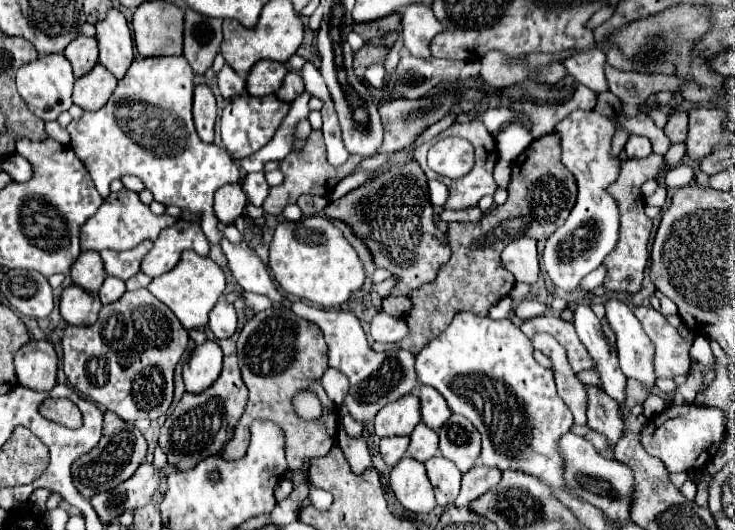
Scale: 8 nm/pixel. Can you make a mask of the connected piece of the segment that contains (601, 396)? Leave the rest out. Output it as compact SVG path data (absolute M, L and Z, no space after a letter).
M585 385L587 389L587 425L605 435L611 447L619 441L623 435L623 419L619 415L619 405L615 405L615 399L611 399L601 387L597 385Z

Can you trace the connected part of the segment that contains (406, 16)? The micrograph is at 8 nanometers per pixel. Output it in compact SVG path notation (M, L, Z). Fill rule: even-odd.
M411 5L403 11L403 43L411 55L429 59L429 43L443 31L445 27L425 5Z

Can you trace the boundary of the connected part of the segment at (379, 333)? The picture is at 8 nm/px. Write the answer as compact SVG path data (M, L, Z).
M385 311L377 313L371 321L371 337L381 343L397 343L407 335L407 323L401 317L387 315Z

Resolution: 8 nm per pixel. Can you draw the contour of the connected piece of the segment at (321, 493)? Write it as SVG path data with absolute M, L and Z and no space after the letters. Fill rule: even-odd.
M305 471L303 477L305 477L305 483L307 483L307 487L309 487L309 501L311 501L317 509L327 511L327 509L331 507L331 503L333 503L333 495L331 495L329 491L325 491L325 489L315 487L315 485L311 483L311 479L309 479L309 471Z

